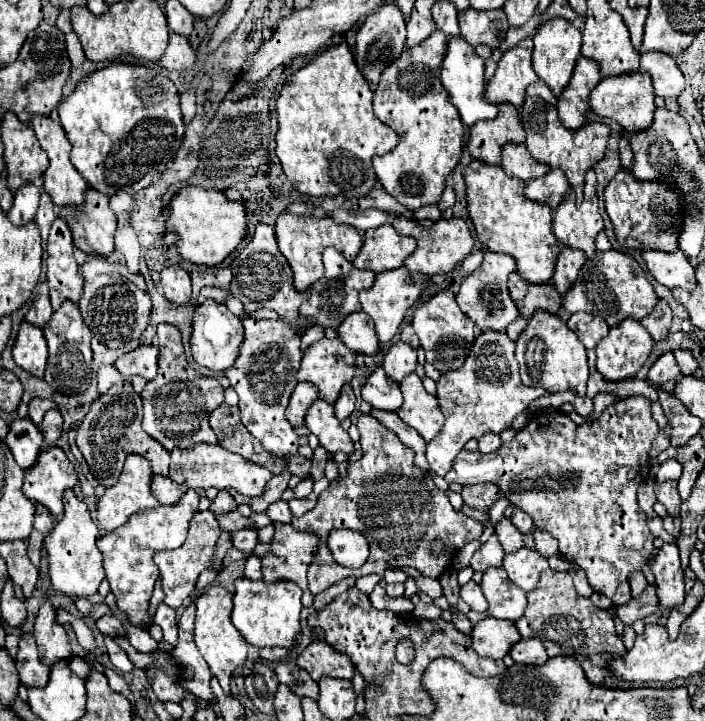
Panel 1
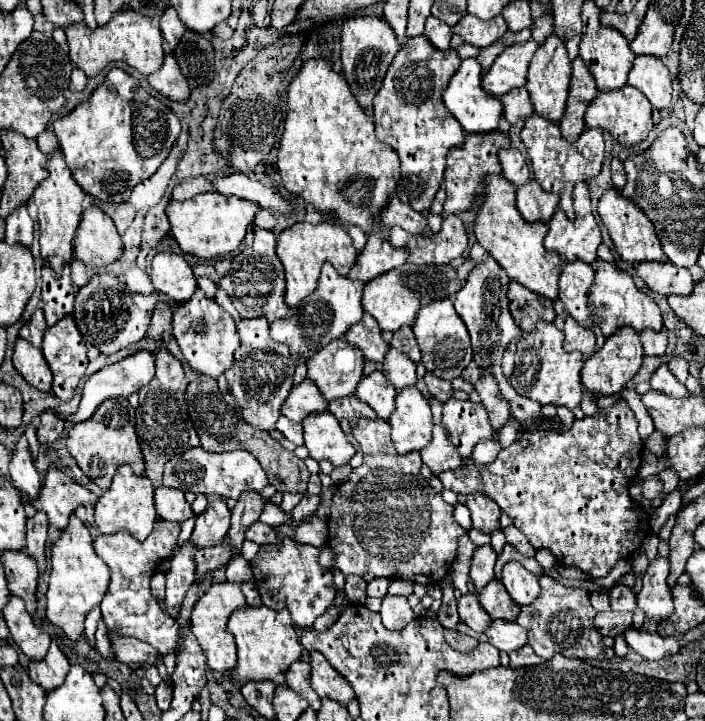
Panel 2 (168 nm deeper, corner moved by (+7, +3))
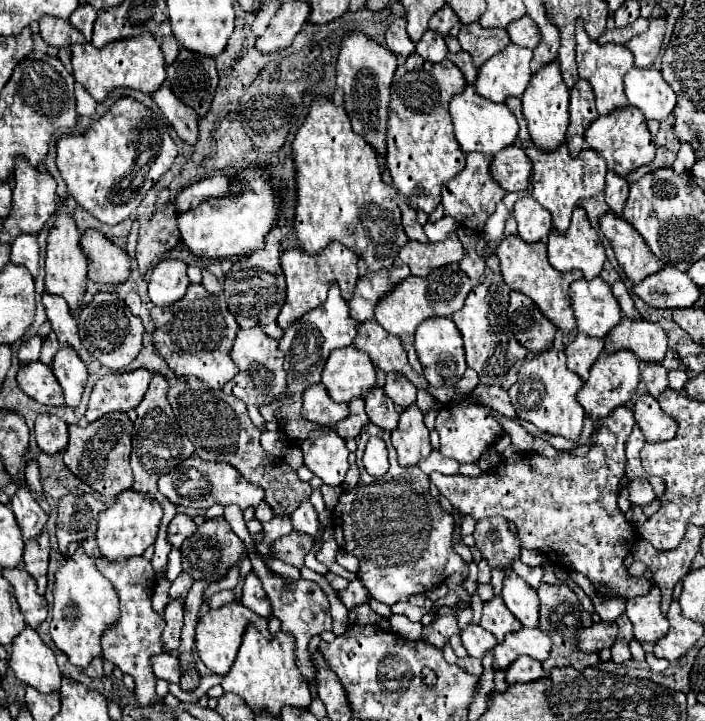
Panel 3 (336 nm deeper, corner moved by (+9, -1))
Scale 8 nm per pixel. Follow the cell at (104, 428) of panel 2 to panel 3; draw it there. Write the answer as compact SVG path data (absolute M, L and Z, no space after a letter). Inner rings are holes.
M125 413L103 415L87 427L69 425L69 445L63 453L63 463L85 485L89 485L107 499L115 499L115 495L119 495L125 489L131 489L133 485L133 473L129 467L131 435L133 423Z

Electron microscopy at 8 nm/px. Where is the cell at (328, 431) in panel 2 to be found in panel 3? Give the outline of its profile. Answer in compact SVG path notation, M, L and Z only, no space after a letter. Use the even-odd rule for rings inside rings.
M329 429L313 431L309 439L301 445L301 449L309 471L317 475L325 485L335 487L343 483L349 469L349 451L345 447L345 439L341 439L335 431Z

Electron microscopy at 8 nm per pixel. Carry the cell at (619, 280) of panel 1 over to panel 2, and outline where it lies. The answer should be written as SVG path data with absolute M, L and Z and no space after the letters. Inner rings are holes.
M603 259L595 261L595 281L593 281L587 297L589 297L587 303L589 303L591 315L593 315L593 323L597 327L601 327L605 337L615 333L623 325L629 325L635 331L641 331L645 327L649 327L649 329L661 329L663 327L661 311L655 305L655 301L647 293L639 291L635 287L633 277L627 271L619 269L615 263L609 263Z

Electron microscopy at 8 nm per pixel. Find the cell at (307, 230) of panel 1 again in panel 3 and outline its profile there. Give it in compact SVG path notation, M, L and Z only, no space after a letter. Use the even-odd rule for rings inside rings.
M331 243L331 247L325 247L315 257L307 255L301 249L289 249L281 257L281 267L283 267L283 275L287 279L287 301L277 317L277 323L281 325L281 329L287 329L291 323L301 319L301 315L311 311L313 307L321 307L321 303L325 303L325 299L327 299L327 291L329 291L331 283L337 283L341 289L341 297L345 301L349 301L353 297L353 287L359 279L357 255L353 251L349 251L347 247L341 247L341 243Z

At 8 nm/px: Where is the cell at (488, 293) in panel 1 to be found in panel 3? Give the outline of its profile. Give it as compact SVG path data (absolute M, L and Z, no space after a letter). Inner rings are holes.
M493 273L493 281L479 283L465 299L463 309L453 315L453 323L457 325L463 337L467 365L477 371L479 381L483 385L501 385L501 379L507 375L513 363L527 357L527 349L517 343L517 339L509 329L509 319L507 319L509 293L511 289L503 281L503 277L499 273Z

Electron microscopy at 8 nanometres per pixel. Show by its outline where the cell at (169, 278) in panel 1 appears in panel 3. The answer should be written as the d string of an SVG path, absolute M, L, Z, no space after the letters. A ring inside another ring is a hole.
M163 259L149 277L149 297L155 305L167 307L185 295L187 285L187 263L181 259Z

